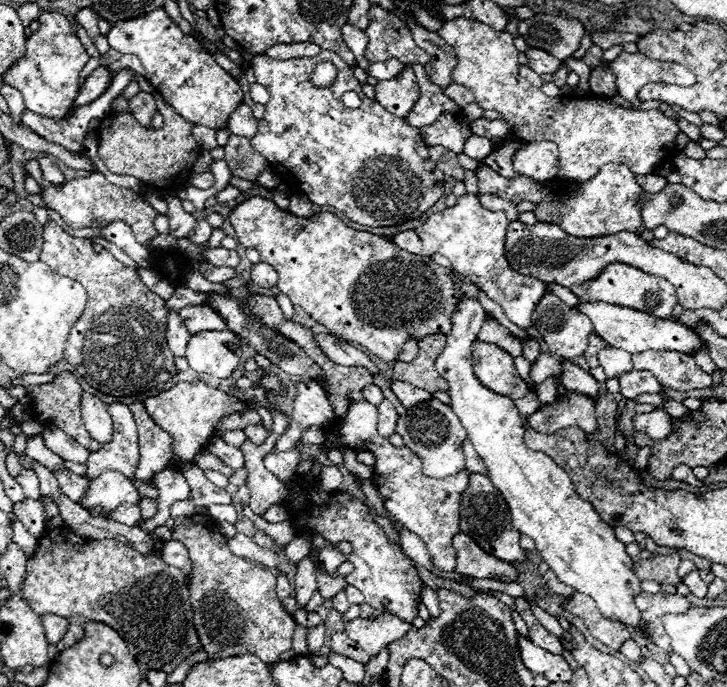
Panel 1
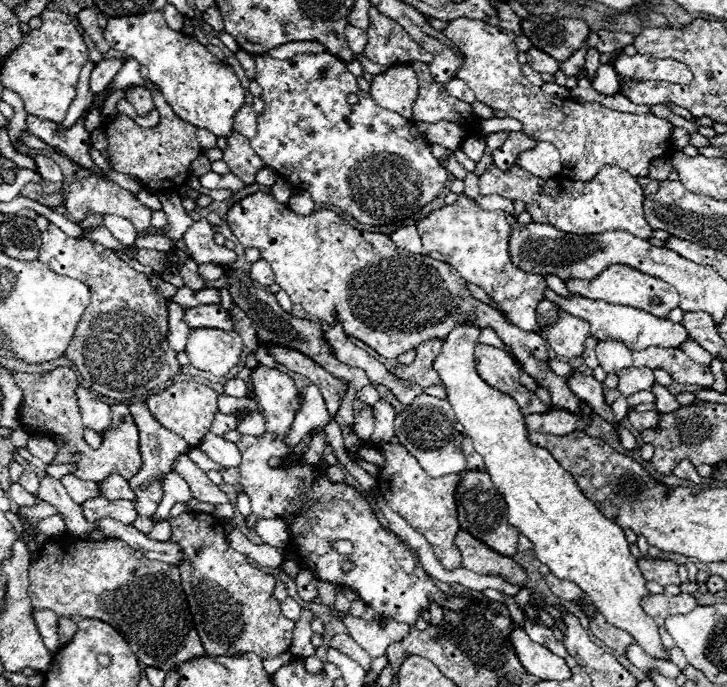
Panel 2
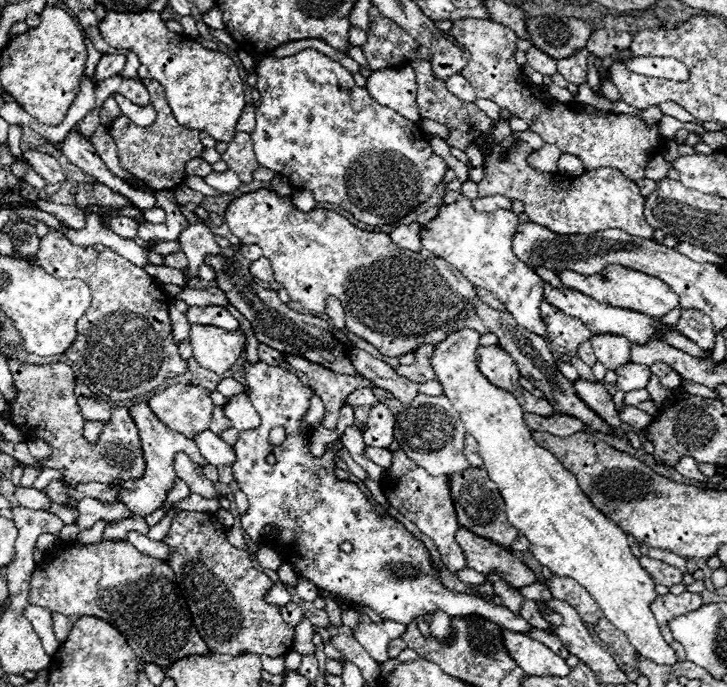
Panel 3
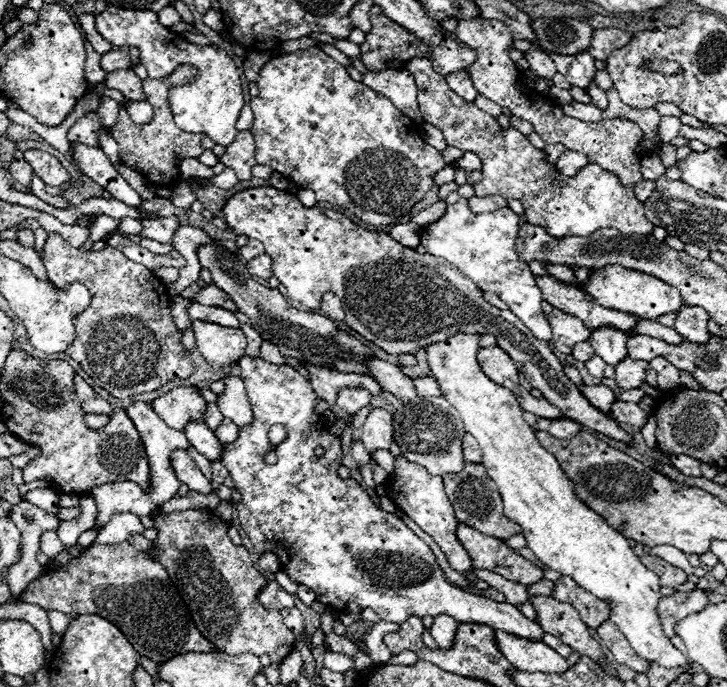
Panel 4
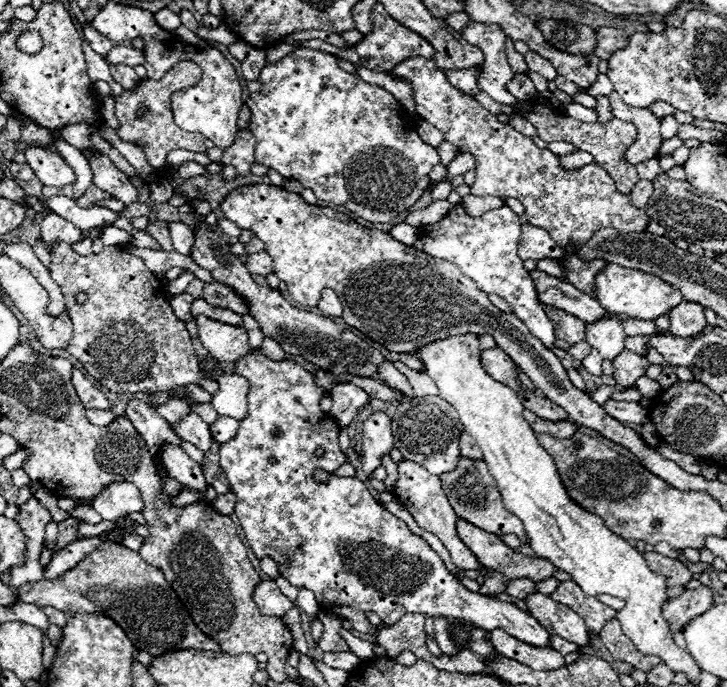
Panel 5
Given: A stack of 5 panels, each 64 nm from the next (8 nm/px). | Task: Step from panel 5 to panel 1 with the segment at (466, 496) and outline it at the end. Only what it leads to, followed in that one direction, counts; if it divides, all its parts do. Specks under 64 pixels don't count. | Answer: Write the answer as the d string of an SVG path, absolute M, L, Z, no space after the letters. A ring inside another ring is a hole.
M472 474L470 476L470 486L462 494L462 502L460 502L460 530L464 534L468 534L482 550L496 556L498 560L504 560L504 562L510 562L510 564L526 562L528 552L522 550L522 546L520 546L520 532L516 532L514 528L506 528L506 526L512 526L510 524L510 510L506 506L506 500L492 486L488 476Z

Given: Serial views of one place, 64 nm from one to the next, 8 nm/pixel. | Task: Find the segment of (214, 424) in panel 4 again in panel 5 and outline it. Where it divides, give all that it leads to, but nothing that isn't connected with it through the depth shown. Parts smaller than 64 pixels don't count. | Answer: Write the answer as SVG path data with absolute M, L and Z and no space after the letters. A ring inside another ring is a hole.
M198 404L198 406L194 408L194 412L196 412L198 416L202 416L202 420L204 420L206 424L214 424L216 418L218 418L218 412L214 410L212 404Z

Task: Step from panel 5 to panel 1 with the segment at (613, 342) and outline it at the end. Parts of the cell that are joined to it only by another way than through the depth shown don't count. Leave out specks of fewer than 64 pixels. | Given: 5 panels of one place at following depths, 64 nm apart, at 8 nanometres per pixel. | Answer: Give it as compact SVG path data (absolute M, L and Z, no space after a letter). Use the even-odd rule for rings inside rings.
M608 346L598 354L598 360L606 372L606 378L620 378L624 372L632 370L632 356L622 348Z

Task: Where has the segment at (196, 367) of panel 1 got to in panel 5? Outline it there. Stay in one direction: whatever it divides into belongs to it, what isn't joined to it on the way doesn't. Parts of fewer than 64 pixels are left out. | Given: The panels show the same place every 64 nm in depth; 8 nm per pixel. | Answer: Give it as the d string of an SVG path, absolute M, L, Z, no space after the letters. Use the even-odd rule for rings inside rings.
M206 316L196 318L198 338L216 362L236 362L250 352L248 336L240 326L226 326Z

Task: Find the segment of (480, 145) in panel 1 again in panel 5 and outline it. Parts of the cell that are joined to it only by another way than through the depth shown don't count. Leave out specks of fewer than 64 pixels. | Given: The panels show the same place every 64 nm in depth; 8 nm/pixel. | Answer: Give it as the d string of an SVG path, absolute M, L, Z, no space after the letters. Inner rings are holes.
M460 154L446 168L448 168L446 182L450 182L456 174L466 174L468 170L474 170L474 158L470 154Z

